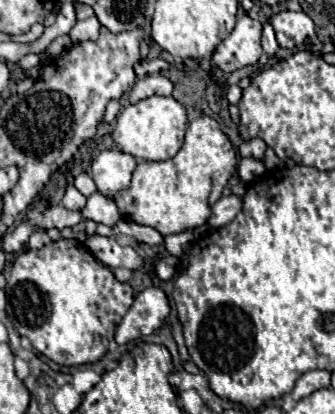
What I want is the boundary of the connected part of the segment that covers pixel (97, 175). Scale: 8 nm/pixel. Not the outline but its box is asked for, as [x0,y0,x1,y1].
[92,148,136,196]

